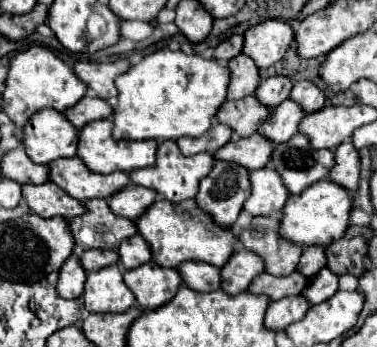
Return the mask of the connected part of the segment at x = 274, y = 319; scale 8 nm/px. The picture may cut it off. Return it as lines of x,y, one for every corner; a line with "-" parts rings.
301,295
285,297
283,301
271,301
265,315
265,327
271,331
273,329
283,331
287,325
303,319
307,309
309,309
309,303

